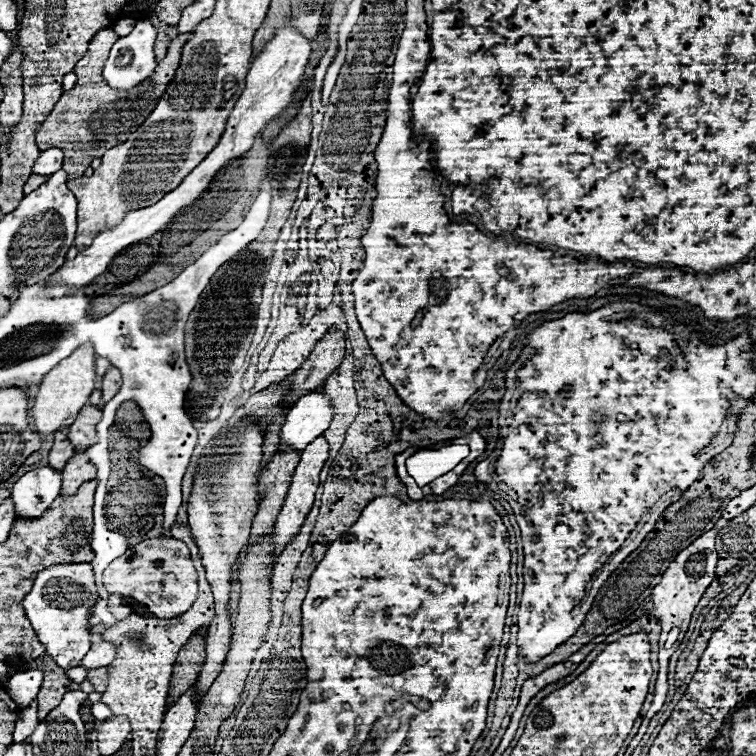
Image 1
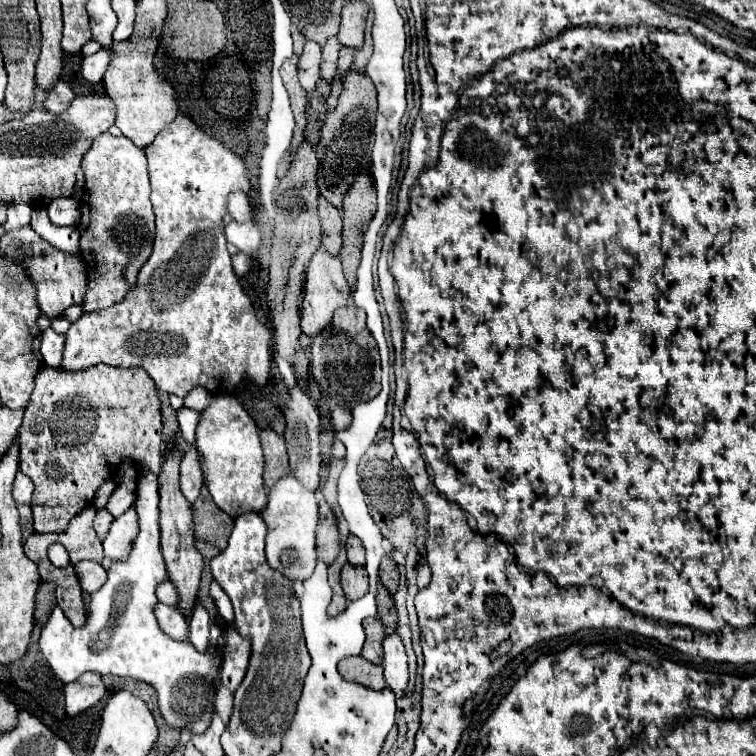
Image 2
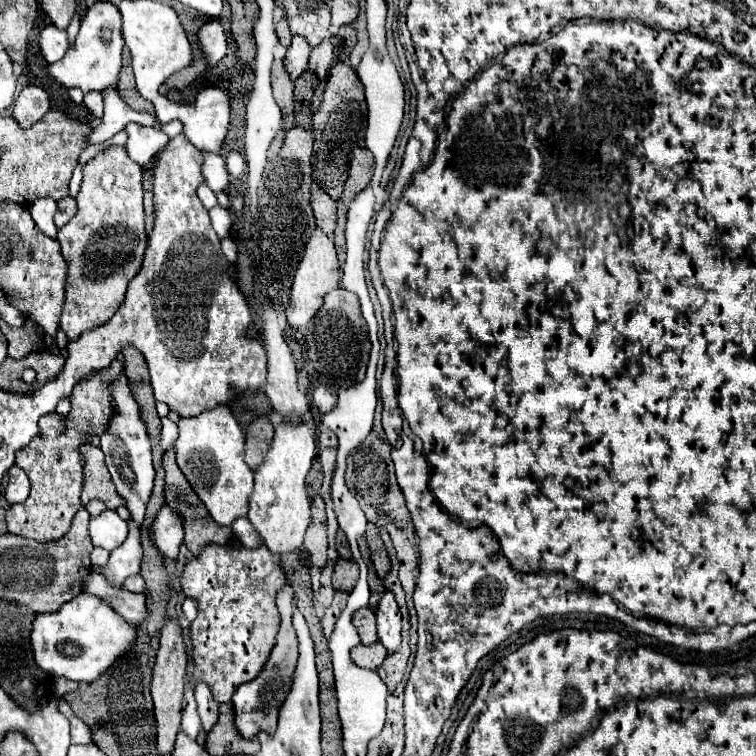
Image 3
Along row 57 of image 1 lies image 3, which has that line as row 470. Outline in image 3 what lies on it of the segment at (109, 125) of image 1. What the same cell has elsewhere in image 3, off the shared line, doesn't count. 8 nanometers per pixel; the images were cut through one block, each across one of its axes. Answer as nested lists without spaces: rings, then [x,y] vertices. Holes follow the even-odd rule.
[[[92,444],[82,446],[82,456],[84,456],[84,488],[82,488],[82,504],[86,506],[90,500],[98,498],[102,500],[108,508],[116,510],[124,500],[116,494],[114,482],[110,478],[110,472],[104,462],[104,452]],[[174,448],[166,450],[166,454],[164,454],[164,470],[166,470],[166,490],[164,490],[166,504],[172,502],[172,504],[180,510],[180,514],[184,516],[184,532],[186,532],[184,544],[188,546],[188,550],[190,550],[194,556],[198,556],[204,546],[210,546],[210,544],[220,544],[220,546],[222,546],[222,544],[228,544],[230,538],[232,538],[232,530],[230,530],[228,526],[216,524],[214,518],[210,516],[210,512],[206,510],[206,506],[204,506],[204,504],[200,502],[200,498],[194,494],[194,490],[190,488],[188,480],[184,478],[182,470],[180,470],[178,464],[176,464],[176,452],[174,452]]]

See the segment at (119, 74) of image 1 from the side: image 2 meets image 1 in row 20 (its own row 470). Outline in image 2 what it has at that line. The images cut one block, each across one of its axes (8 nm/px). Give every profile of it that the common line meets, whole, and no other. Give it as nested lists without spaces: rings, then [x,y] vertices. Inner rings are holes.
[[[138,466],[138,470],[142,474],[138,478],[134,508],[112,522],[110,532],[102,542],[104,554],[114,562],[108,570],[106,584],[92,594],[92,608],[88,612],[86,624],[82,628],[74,628],[56,606],[42,630],[40,650],[48,660],[52,672],[64,684],[78,680],[78,676],[88,670],[102,676],[112,674],[152,684],[158,692],[160,712],[164,720],[178,730],[186,728],[194,734],[202,734],[208,730],[214,710],[214,680],[220,664],[220,654],[214,646],[210,646],[206,654],[200,654],[190,642],[178,642],[166,636],[156,622],[152,608],[158,598],[154,590],[160,582],[166,580],[166,566],[160,552],[158,476],[152,474],[146,466]]]

